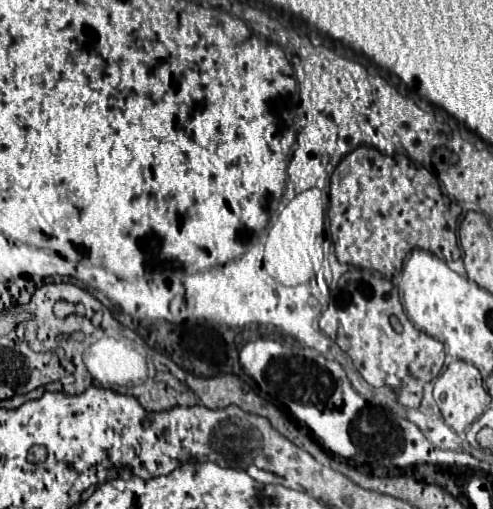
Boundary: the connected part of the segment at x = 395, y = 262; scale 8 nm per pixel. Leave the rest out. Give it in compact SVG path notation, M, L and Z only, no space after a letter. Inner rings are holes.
M362 145L342 159L342 163L336 167L330 181L328 219L330 219L334 251L338 247L336 259L340 263L362 267L362 269L368 269L370 265L370 269L382 273L386 279L394 279L394 277L398 279L404 267L404 259L414 249L422 249L422 251L430 249L438 257L446 261L454 261L460 257L460 249L458 249L456 235L446 235L452 233L452 229L444 229L444 225L448 225L448 203L450 199L442 193L436 177L428 169L416 165L406 155L384 155L378 149ZM436 233L442 233L442 241L430 247L432 237L436 237Z

